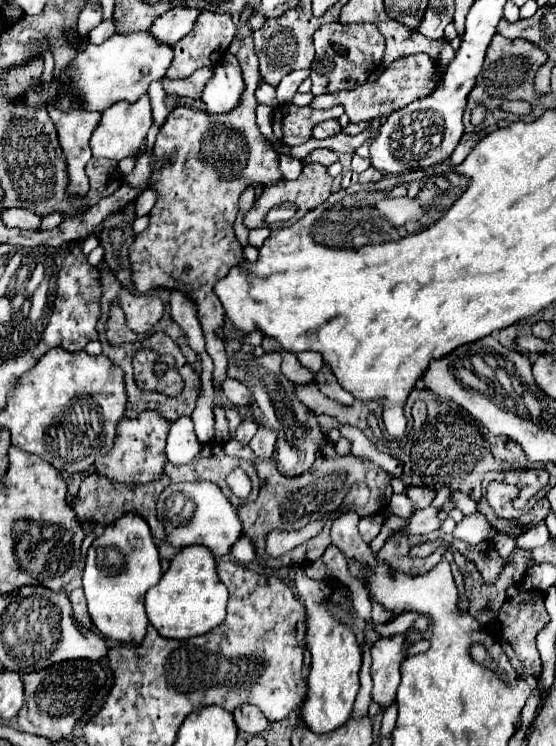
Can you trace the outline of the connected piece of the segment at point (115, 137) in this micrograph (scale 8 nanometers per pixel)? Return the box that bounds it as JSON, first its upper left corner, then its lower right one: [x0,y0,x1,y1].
[90,95,152,161]

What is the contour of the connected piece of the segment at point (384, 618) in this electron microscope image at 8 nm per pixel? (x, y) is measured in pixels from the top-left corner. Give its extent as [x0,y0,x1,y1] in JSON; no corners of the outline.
[370,597,398,625]

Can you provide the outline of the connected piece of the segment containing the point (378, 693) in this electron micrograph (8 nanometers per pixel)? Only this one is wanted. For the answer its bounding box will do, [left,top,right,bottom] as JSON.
[372,635,428,707]

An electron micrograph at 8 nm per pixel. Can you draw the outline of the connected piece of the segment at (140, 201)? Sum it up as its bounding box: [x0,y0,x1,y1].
[136,189,158,217]

